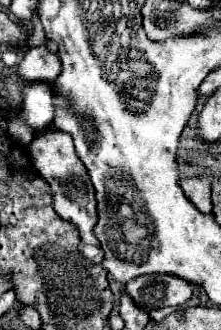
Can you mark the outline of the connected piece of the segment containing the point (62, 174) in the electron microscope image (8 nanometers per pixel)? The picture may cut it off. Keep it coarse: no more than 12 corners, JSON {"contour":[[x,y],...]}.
{"contour":[[68,132],[38,134],[32,166],[80,254],[102,262],[96,192]]}

